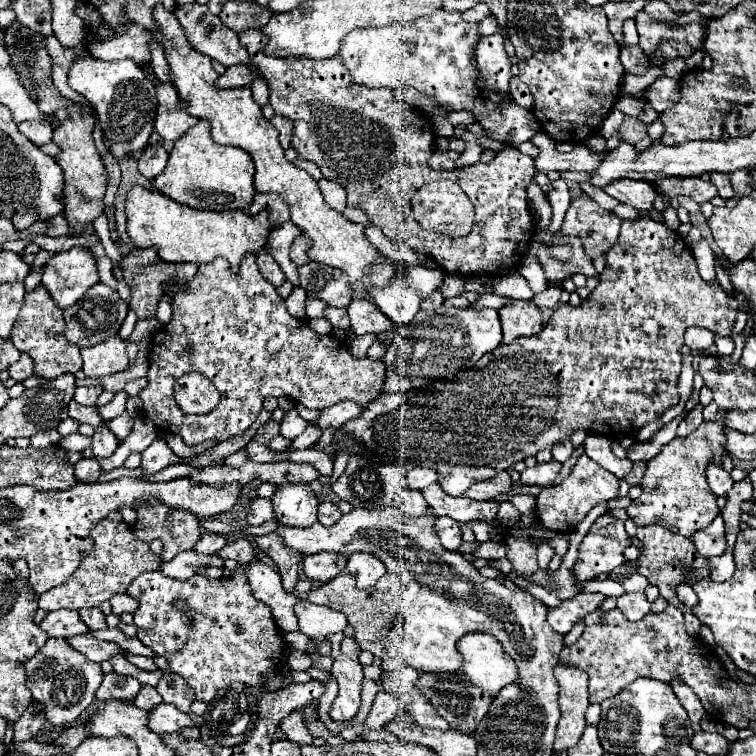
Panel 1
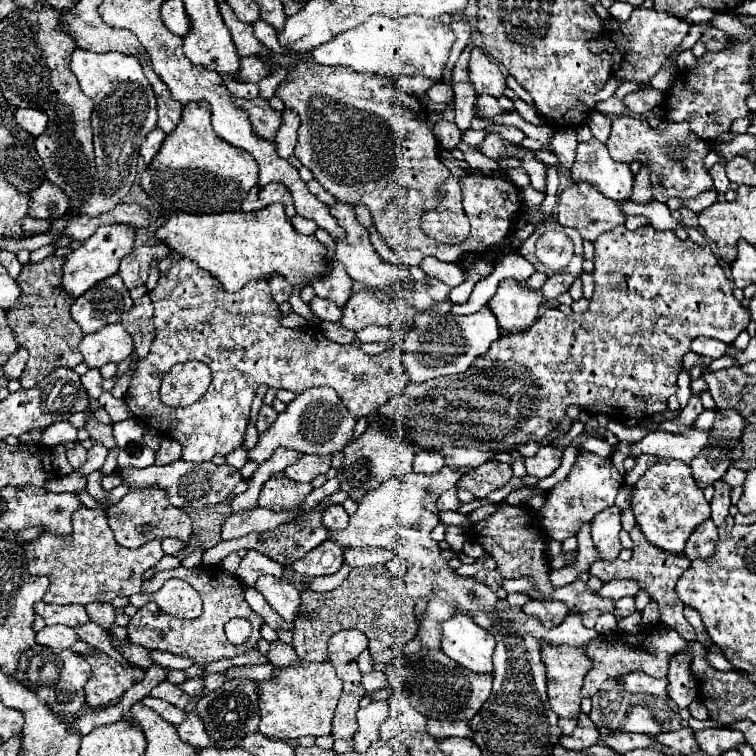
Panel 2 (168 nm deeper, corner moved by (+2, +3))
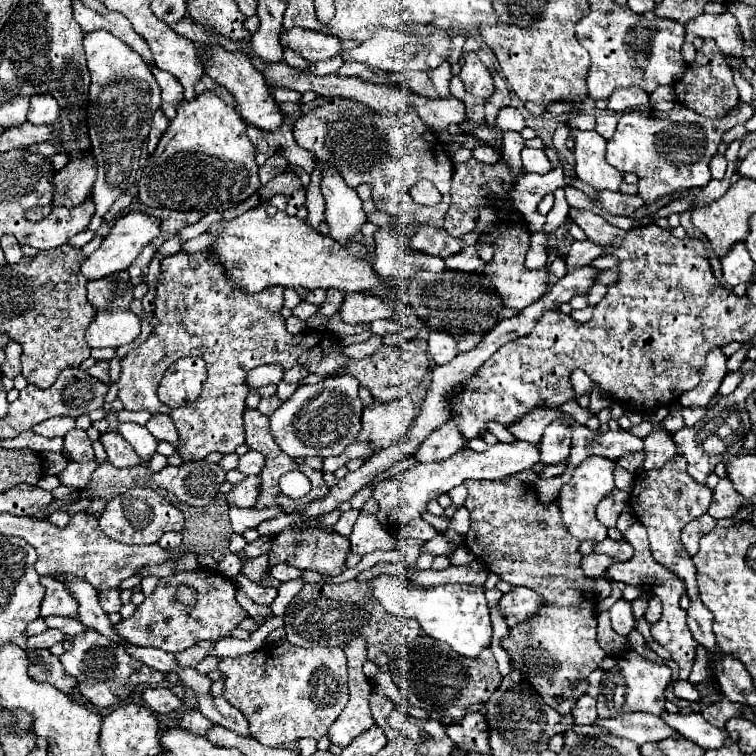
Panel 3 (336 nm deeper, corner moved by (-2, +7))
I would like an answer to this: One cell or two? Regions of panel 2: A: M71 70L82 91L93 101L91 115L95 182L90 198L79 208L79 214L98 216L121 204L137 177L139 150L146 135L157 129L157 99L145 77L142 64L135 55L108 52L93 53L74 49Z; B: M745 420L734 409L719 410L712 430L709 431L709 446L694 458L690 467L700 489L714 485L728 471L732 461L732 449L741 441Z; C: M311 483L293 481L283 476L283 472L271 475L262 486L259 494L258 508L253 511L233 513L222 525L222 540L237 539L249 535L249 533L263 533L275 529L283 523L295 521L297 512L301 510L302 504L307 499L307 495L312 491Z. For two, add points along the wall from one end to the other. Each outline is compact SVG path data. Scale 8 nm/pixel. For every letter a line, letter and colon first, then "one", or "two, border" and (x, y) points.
A: one
B: one
C: two, border (259, 506), (276, 512), (293, 509), (297, 511)

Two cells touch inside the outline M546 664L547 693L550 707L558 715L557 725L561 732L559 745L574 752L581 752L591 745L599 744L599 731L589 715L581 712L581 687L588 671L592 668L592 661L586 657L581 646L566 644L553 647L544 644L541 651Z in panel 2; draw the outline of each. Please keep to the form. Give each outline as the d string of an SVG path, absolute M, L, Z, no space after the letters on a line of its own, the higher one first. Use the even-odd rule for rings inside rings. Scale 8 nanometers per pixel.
M544 644L541 651L542 659L546 664L547 693L550 707L558 715L557 725L561 736L572 735L578 727L578 716L581 713L581 687L588 671L592 668L592 661L586 657L581 646L566 644L553 647Z
M580 713L578 727L572 735L560 736L559 745L574 752L581 752L591 745L599 744L599 731L589 715Z

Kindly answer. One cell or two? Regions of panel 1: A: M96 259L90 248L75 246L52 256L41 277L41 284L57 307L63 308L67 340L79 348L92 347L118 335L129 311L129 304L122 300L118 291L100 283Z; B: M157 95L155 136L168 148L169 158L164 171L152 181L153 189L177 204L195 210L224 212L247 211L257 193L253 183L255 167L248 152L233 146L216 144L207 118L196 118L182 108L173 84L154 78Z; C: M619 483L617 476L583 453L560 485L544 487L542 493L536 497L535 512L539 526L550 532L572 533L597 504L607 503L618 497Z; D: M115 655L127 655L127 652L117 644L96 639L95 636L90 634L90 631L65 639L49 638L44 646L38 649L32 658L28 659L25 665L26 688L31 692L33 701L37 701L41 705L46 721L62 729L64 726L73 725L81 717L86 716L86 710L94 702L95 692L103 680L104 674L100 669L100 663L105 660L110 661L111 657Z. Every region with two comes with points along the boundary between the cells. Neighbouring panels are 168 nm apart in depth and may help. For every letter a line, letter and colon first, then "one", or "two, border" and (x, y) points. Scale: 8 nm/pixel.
A: two, border (99, 283), (92, 285), (78, 301), (63, 309)
B: two, border (199, 119), (185, 132), (170, 144)
C: one
D: two, border (65, 638), (69, 645), (99, 663)

